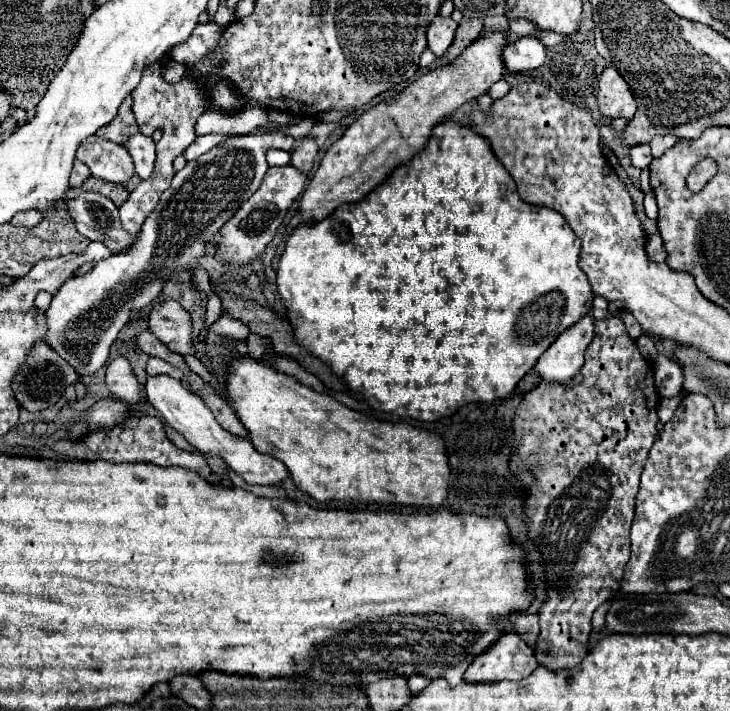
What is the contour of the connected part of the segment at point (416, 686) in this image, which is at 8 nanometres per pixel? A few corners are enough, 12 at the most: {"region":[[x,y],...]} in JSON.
{"region":[[414,674],[407,678],[411,693],[416,695],[429,685],[430,680]]}

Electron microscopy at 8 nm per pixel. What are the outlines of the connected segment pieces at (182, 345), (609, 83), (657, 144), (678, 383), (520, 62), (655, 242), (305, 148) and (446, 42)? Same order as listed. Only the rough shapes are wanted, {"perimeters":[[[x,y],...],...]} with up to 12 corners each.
{"perimeters":[[[156,303],[148,331],[178,355],[196,355],[192,317]],[[616,67],[598,85],[604,117],[632,119],[636,101]],[[656,135],[650,141],[652,157],[660,157],[678,139],[674,135]],[[666,353],[654,359],[660,397],[674,397],[684,385],[682,369]],[[520,37],[504,49],[506,69],[534,71],[546,61],[536,37]],[[658,233],[648,237],[650,261],[666,261],[664,241]],[[314,137],[298,139],[290,163],[310,173],[318,145]],[[436,15],[428,49],[440,57],[452,43],[456,21]]]}

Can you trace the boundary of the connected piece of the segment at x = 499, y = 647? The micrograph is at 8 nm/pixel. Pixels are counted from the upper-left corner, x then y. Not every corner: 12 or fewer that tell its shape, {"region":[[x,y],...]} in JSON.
{"region":[[502,633],[474,657],[466,681],[520,681],[538,667],[534,649]]}

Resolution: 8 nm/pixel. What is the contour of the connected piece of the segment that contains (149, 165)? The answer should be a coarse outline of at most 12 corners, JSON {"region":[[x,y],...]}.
{"region":[[136,133],[124,143],[136,175],[148,179],[156,163],[152,137]]}

